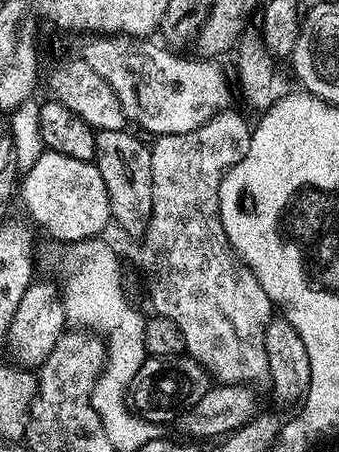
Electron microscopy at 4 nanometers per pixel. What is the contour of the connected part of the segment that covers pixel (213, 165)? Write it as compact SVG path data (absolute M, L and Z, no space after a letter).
M226 109L217 112L199 129L191 129L191 133L175 133L174 135L158 135L151 143L151 221L149 228L143 236L145 243L145 279L149 282L149 299L153 302L152 310L158 315L167 317L179 325L179 333L183 333L185 351L190 359L197 360L214 380L221 383L243 383L246 385L256 384L256 379L264 380L269 373L267 365L267 349L263 345L265 326L271 318L271 304L267 293L263 293L263 285L255 277L255 273L234 253L229 243L227 233L223 229L223 221L219 213L219 185L228 171L239 162L247 153L251 145L251 123L248 123L239 112L234 109Z

